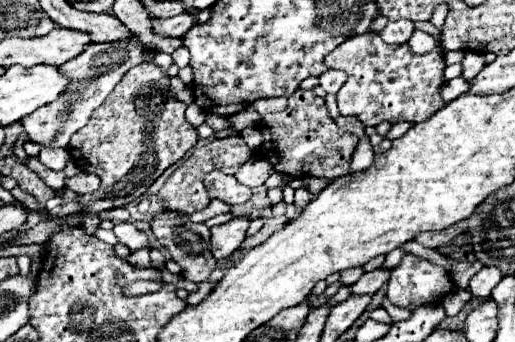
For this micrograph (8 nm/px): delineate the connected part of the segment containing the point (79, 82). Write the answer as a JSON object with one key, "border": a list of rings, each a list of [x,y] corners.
{"border":[[[129,34],[129,40],[115,40],[107,44],[91,42],[79,56],[75,56],[73,60],[61,66],[61,70],[73,80],[67,92],[63,92],[53,104],[41,106],[33,114],[25,116],[25,120],[21,120],[29,140],[37,144],[45,144],[45,146],[55,146],[55,148],[67,146],[71,134],[87,124],[93,110],[103,104],[103,100],[111,94],[111,90],[117,86],[123,74],[141,62],[153,60],[153,56],[155,56],[155,50],[141,44],[139,36],[135,34]]]}

